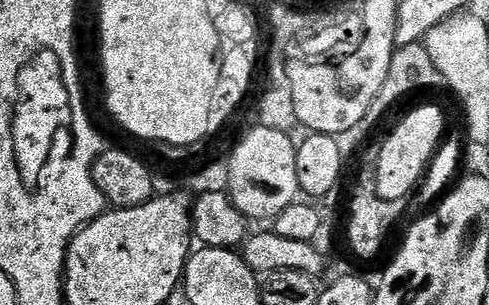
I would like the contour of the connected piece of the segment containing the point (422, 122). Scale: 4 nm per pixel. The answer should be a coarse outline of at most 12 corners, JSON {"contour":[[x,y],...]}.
{"contour":[[414,110],[376,157],[378,194],[406,200],[423,181],[446,118]]}

